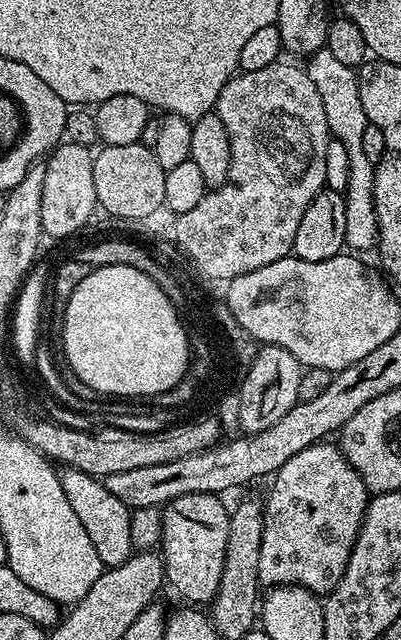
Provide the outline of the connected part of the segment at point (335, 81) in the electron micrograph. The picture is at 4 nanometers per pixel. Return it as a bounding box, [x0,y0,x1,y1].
[305,47,379,250]

